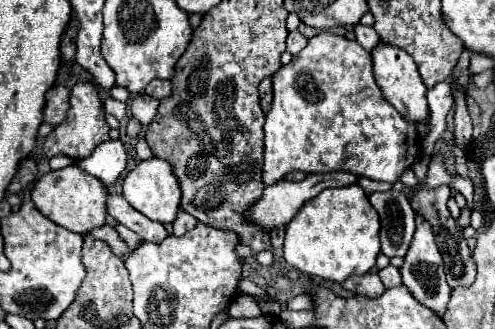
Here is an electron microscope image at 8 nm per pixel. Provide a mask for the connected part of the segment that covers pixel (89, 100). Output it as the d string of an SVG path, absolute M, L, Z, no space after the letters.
M78 82L70 92L70 108L68 108L66 120L62 124L54 126L54 130L44 140L44 154L48 158L52 158L56 154L66 154L74 160L82 160L92 154L94 146L110 140L110 136L108 136L110 128L104 120L104 114L100 112L100 108L102 108L102 100L98 96L98 88L92 86L90 82Z

